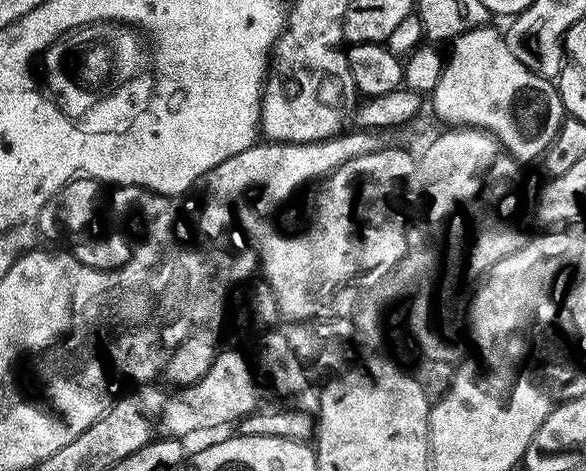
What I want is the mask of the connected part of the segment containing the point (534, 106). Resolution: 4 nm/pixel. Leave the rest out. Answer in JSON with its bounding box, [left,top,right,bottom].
[432,27,564,162]

